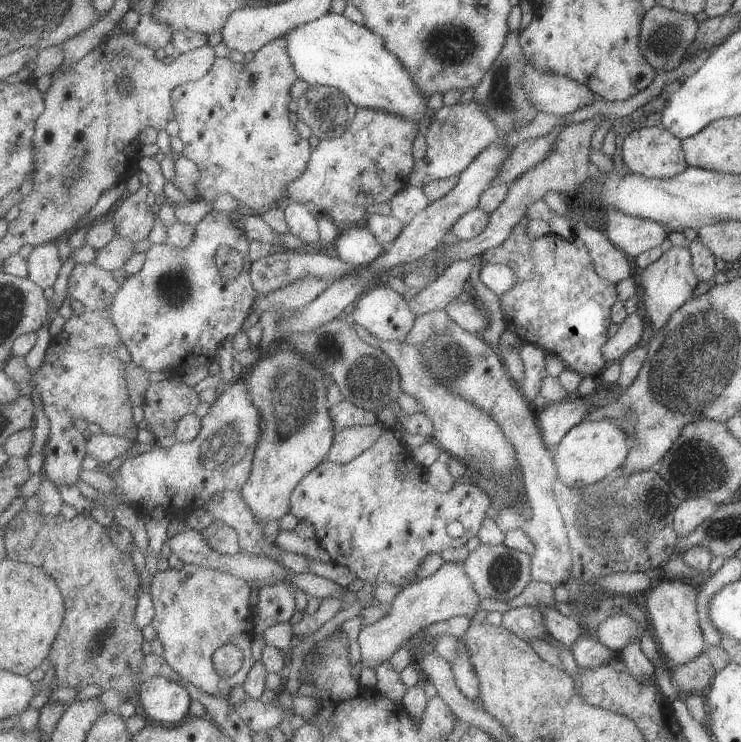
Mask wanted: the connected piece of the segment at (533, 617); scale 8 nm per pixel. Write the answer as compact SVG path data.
M529 605L513 607L504 612L501 618L500 626L521 640L545 639L551 641L551 636L544 627L542 614L537 607L530 607Z

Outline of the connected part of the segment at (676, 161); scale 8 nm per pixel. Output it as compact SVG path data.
M660 125L643 127L628 134L622 143L622 161L631 173L650 179L668 179L687 168L681 141Z

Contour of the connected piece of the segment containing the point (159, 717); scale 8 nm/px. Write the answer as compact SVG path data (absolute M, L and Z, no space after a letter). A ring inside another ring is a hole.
M165 675L148 678L140 686L140 704L153 720L167 726L179 724L189 715L190 690L179 681Z

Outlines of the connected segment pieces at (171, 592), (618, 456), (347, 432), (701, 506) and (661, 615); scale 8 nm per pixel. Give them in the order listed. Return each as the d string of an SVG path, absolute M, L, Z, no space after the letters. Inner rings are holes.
M184 563L181 569L168 567L164 571L156 571L152 579L152 599L156 606L156 615L152 625L158 632L164 652L163 656L184 679L201 688L203 692L214 697L227 699L236 687L243 688L251 669L255 666L253 658L253 634L258 631L254 623L255 611L251 607L251 586L246 580L233 576L231 573ZM233 644L243 652L243 665L230 677L219 676L211 654L215 654L221 646Z
M609 418L599 419L597 422L583 420L570 428L554 446L552 461L556 476L562 484L581 487L603 478L608 479L610 472L624 464L629 449L627 434L616 427Z
M377 422L374 425L355 425L335 432L327 461L343 464L351 462L373 448L386 430L386 425Z
M702 497L680 501L672 516L672 527L676 536L686 537L716 509L716 506L716 503Z
M682 578L662 579L659 584L645 592L645 608L651 622L649 625L651 635L654 640L657 639L661 654L671 663L688 663L707 647L699 626L696 597L690 580Z

